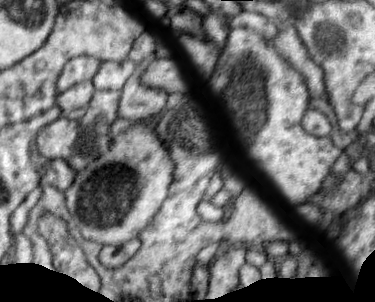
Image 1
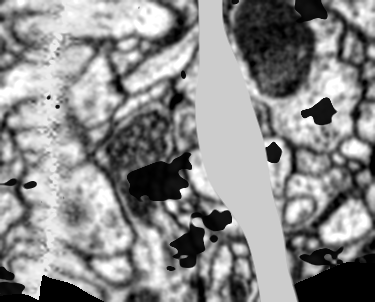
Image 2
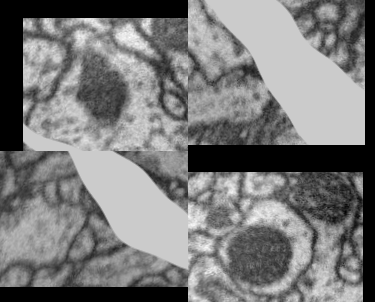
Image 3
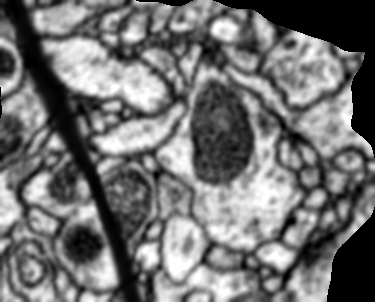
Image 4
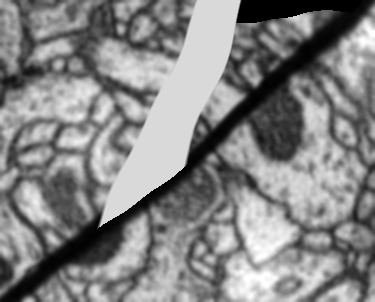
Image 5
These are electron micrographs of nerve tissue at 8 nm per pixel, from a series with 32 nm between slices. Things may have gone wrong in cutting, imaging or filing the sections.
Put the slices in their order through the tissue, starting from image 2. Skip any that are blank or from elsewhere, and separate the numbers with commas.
2, 4, 5, 1, 3

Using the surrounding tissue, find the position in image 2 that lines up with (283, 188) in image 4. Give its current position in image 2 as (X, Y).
(346, 86)

